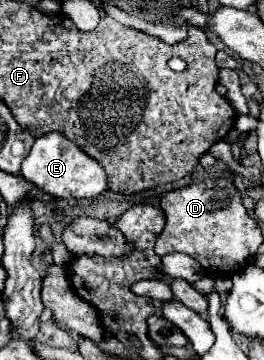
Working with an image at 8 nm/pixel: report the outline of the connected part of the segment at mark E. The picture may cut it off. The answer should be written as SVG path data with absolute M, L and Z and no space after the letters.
M50 132L34 140L30 154L22 162L22 176L50 196L76 200L96 198L106 190L108 184L104 168L92 156L86 156L72 140L68 140L60 132Z

